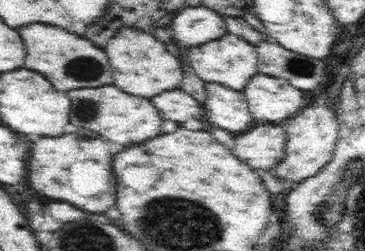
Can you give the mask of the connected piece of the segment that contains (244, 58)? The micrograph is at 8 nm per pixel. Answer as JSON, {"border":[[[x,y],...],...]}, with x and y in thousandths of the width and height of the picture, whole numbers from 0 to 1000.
{"border":[[[625,127],[603,155],[521,187],[515,247],[537,299],[564,331],[608,335],[630,355],[666,363],[674,335],[710,287],[704,183],[668,163],[660,147]]]}

